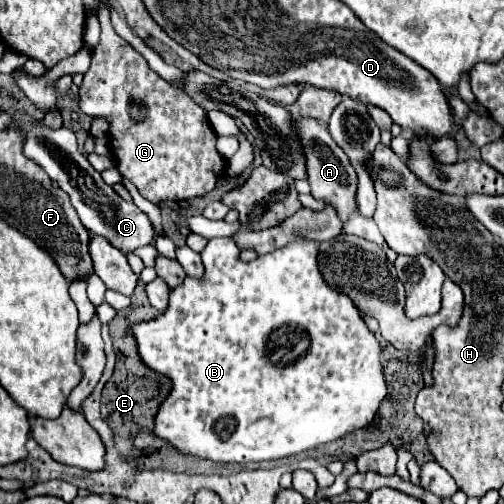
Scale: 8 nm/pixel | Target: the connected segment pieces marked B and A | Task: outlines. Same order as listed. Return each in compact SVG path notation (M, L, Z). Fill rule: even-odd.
M226 237L210 239L206 249L202 251L202 261L206 267L204 279L198 281L192 277L186 277L182 285L172 289L170 307L164 313L160 313L156 319L138 323L134 327L134 337L136 337L142 361L150 369L170 377L172 381L172 391L166 397L166 401L160 405L160 411L156 415L154 433L182 453L190 453L190 455L198 455L198 457L222 461L222 463L250 463L250 461L270 461L270 459L290 457L294 453L314 449L322 443L336 441L352 431L366 427L374 419L380 407L380 401L386 397L386 383L382 377L382 361L380 361L382 345L376 341L374 333L368 331L352 299L348 295L342 295L330 289L324 283L318 271L318 243L298 239L282 249L256 257L250 263L240 261L238 255L240 255L240 249L234 245L232 239L226 239Z
M298 117L296 125L298 125L298 133L300 133L300 139L302 139L302 145L304 145L304 153L306 153L308 183L312 187L312 195L316 199L322 199L326 205L334 207L338 211L338 215L342 215L342 221L348 221L350 213L358 211L358 205L356 205L356 199L354 199L356 185L358 185L354 167L350 165L346 153L330 137L326 125L320 125L318 121L304 119L304 117Z

